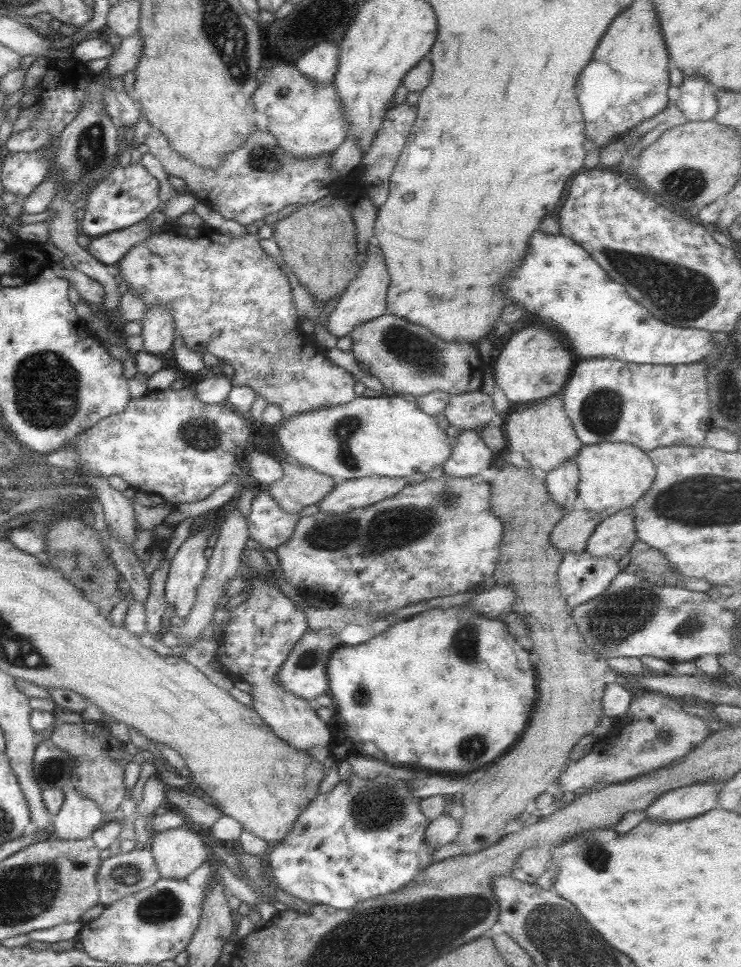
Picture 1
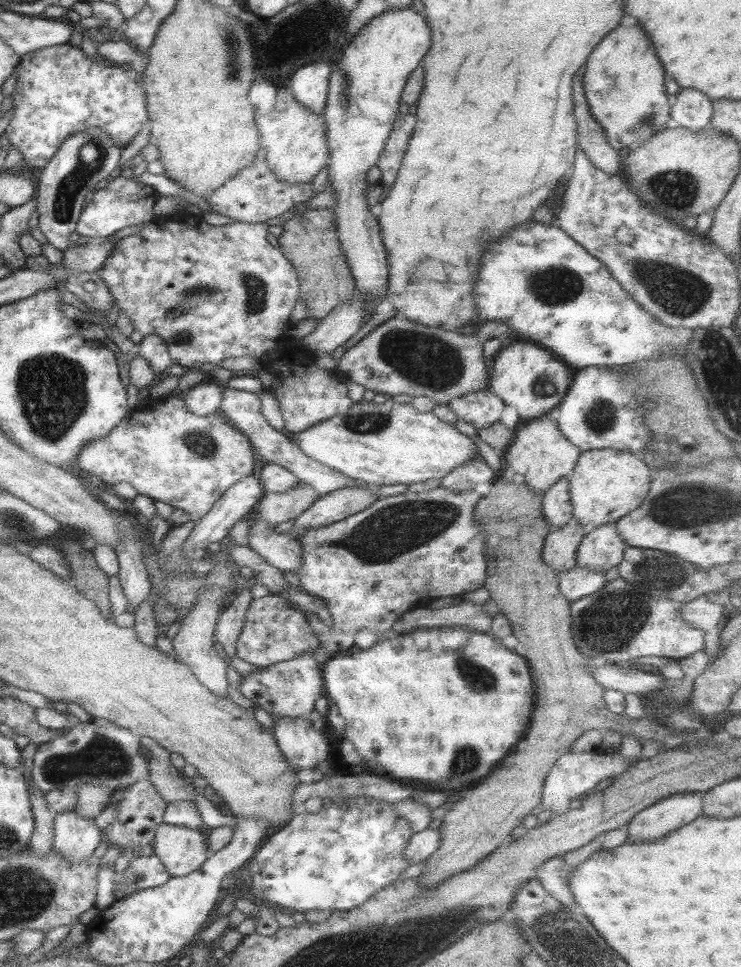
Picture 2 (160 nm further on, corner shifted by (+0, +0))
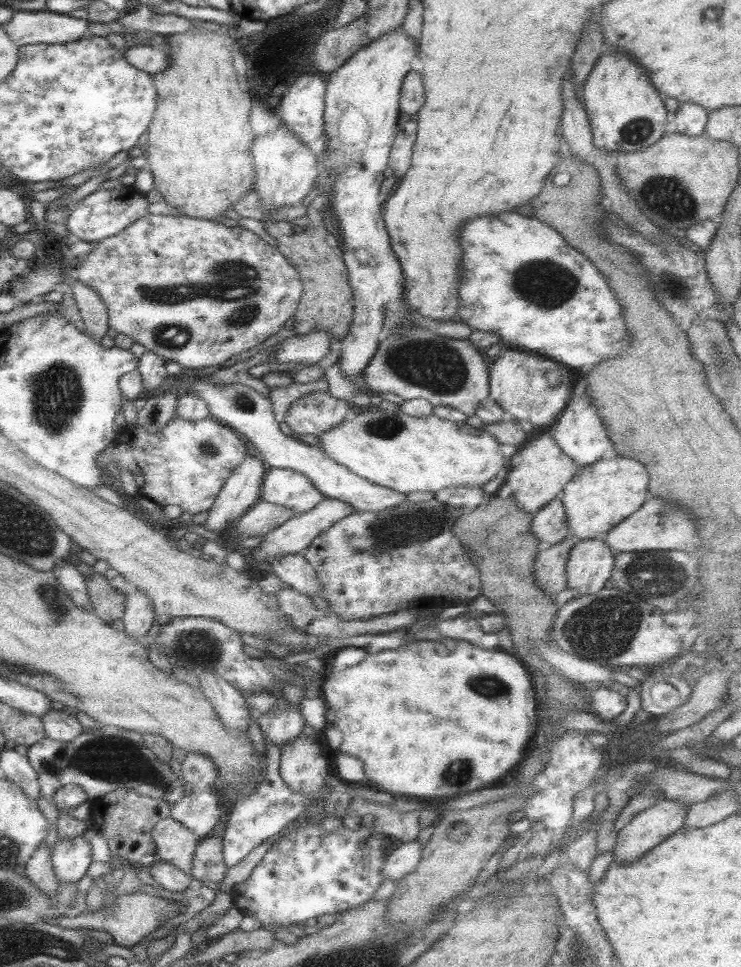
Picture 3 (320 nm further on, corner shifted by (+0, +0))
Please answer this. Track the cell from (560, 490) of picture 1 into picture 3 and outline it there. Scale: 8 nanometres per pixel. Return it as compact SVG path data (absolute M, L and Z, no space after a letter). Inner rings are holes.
M559 497L547 502L530 518L530 533L540 547L553 546L567 537L565 512Z

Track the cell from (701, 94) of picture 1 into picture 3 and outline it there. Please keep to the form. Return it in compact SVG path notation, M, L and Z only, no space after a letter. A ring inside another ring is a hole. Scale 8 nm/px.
M686 102L672 113L666 114L666 132L677 132L685 136L699 136L704 132L707 113L696 104Z

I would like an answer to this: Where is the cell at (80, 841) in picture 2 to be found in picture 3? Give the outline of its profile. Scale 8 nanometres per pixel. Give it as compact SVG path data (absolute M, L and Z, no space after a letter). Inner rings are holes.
M83 833L73 839L55 842L50 848L50 863L58 882L77 883L85 876L87 866L91 864L90 849Z

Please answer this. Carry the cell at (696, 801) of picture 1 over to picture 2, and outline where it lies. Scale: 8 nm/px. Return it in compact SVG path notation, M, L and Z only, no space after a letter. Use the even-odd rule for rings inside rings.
M674 794L640 810L625 825L625 843L647 843L663 838L701 814L701 794Z

